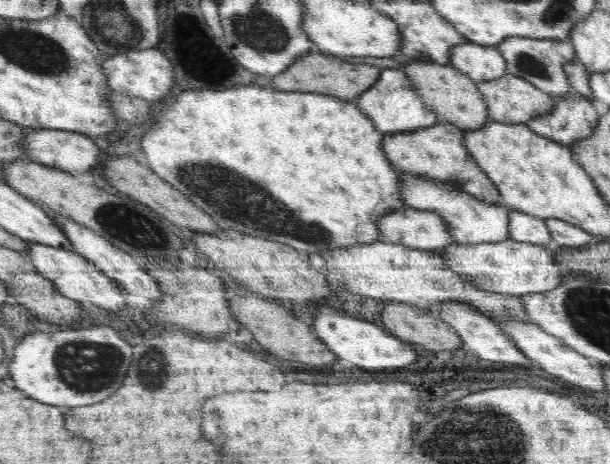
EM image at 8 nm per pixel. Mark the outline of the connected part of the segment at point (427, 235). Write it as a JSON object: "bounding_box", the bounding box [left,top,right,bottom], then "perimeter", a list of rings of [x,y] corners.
{"bounding_box":[378,207,454,250],"perimeter":[[[402,207],[378,220],[382,242],[401,244],[412,249],[440,250],[454,243],[448,225],[436,211]]]}

